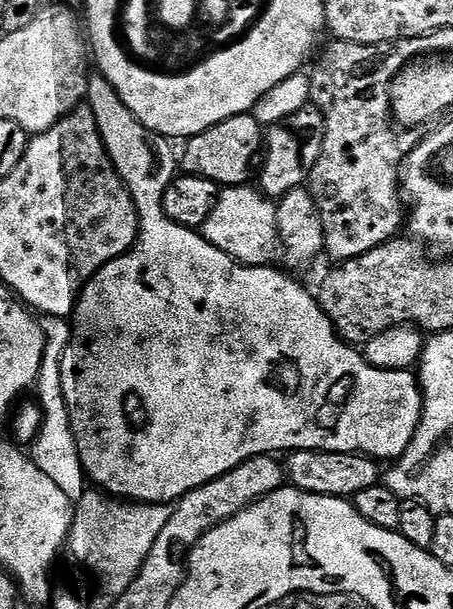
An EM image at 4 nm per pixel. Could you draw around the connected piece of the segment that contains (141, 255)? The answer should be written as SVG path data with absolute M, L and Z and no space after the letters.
M97 72L91 73L86 80L86 97L85 105L92 108L92 116L96 116L96 126L100 128L100 136L104 140L104 148L108 152L108 156L112 160L112 164L116 168L116 172L120 176L120 180L126 187L130 189L132 200L136 204L136 212L138 213L138 239L134 241L134 246L127 252L121 254L116 260L112 260L108 264L104 264L104 268L100 268L100 272L96 272L96 276L92 276L92 280L82 290L82 295L78 297L78 306L72 315L72 329L70 332L70 343L68 348L64 348L64 356L60 364L60 384L64 384L64 400L68 404L68 412L70 413L70 423L72 424L72 432L76 436L76 448L80 448L80 460L86 469L87 479L98 490L105 492L117 499L129 500L132 503L177 503L178 499L183 498L188 492L192 492L196 488L200 488L204 484L208 484L212 480L216 480L220 476L224 476L224 472L228 472L232 468L236 468L244 460L255 458L258 454L277 455L277 450L281 452L293 452L295 450L323 450L324 452L344 452L345 454L366 454L369 458L375 460L383 460L382 458L390 458L389 460L397 460L403 452L408 448L408 444L412 440L412 436L416 432L416 428L420 424L420 416L422 415L422 387L418 385L418 375L414 372L395 372L392 370L381 370L372 364L368 364L365 353L361 349L355 348L351 343L343 342L335 332L333 324L330 323L330 317L322 311L322 305L319 304L317 297L313 293L310 294L297 282L294 278L289 278L285 274L287 271L274 270L273 265L269 266L241 266L232 256L228 256L220 248L216 248L209 240L198 230L189 230L180 224L176 224L172 220L168 220L168 216L162 207L162 197L168 188L168 184L179 173L180 162L176 157L176 150L173 150L171 139L165 138L162 134L157 134L154 130L149 130L139 118L129 110L124 104L124 100L120 100L120 96L116 92L116 88L112 88L112 84L108 84L108 80L103 74Z

